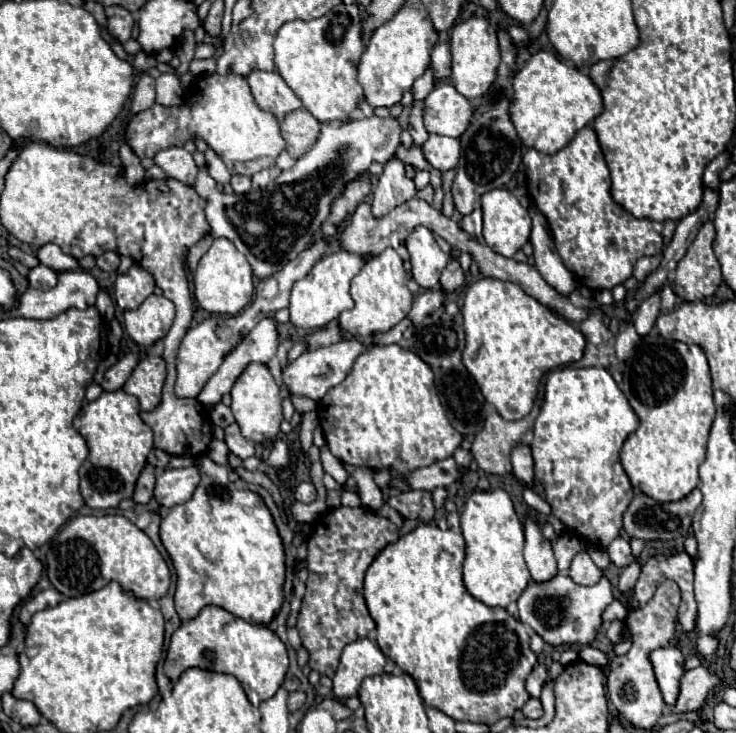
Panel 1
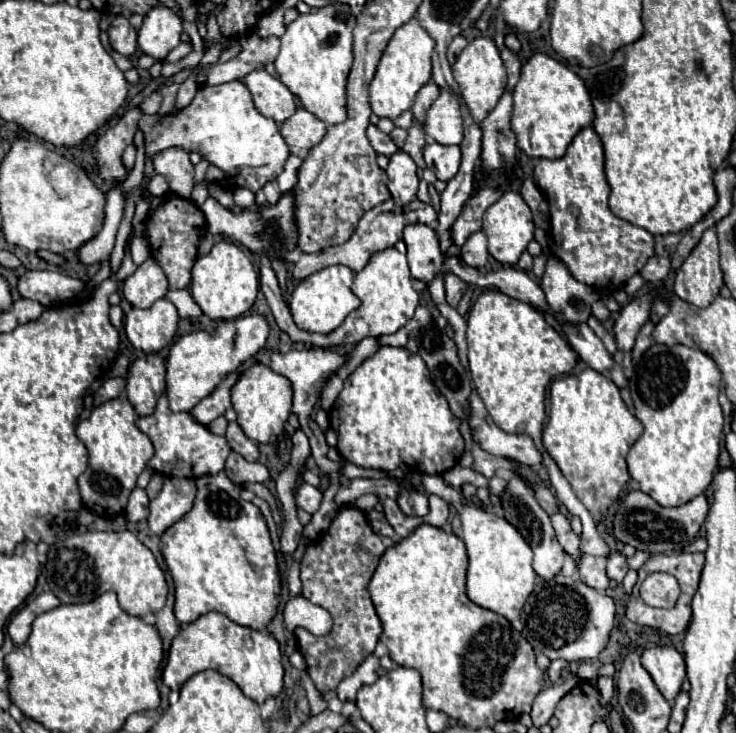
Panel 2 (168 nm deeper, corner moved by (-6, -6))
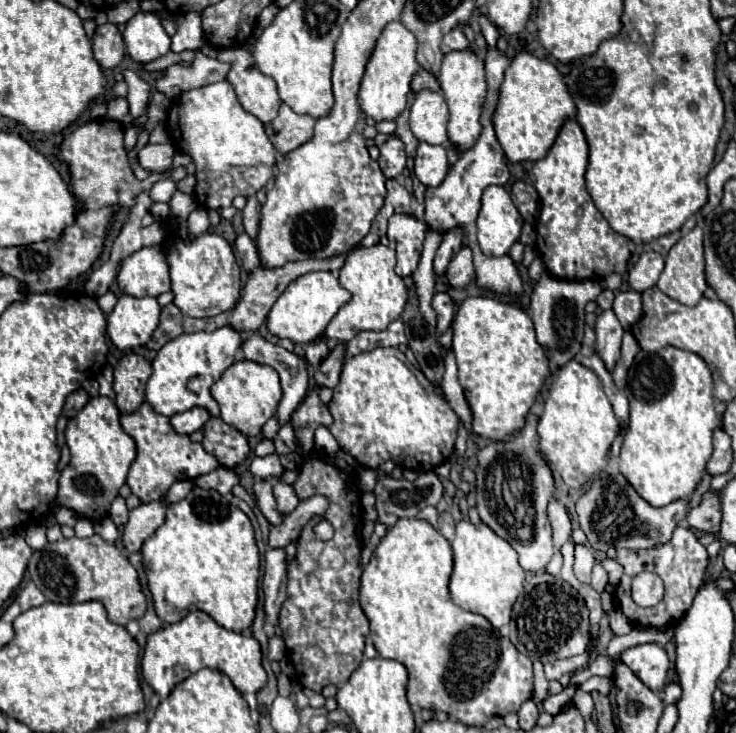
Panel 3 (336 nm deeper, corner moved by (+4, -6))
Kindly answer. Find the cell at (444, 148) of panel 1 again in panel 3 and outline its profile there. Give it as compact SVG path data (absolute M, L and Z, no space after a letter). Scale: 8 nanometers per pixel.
M419 142L415 154L415 176L423 186L435 188L441 184L449 172L447 150L443 146L431 146L427 142Z

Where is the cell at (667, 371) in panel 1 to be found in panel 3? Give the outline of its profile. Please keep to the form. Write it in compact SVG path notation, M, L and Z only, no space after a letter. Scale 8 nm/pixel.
M665 346L657 352L639 352L635 356L633 366L629 368L627 382L627 398L629 398L629 430L623 436L619 466L621 474L633 484L637 494L645 498L653 506L665 506L679 498L689 498L701 480L707 460L713 452L713 430L719 420L713 408L713 380L711 370L693 352L679 350L675 346Z

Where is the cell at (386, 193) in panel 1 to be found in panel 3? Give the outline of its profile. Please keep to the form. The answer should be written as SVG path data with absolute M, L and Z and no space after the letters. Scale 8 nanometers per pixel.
M391 134L389 140L379 148L381 150L381 158L379 158L379 166L383 170L383 174L387 178L397 178L403 168L405 168L405 144L399 140L397 134Z

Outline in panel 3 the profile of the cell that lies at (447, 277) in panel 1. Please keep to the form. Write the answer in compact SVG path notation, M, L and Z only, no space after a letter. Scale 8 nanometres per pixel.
M439 292L439 294L435 294L431 306L437 314L437 334L443 334L453 322L453 312L455 312L453 302L451 302L447 292Z

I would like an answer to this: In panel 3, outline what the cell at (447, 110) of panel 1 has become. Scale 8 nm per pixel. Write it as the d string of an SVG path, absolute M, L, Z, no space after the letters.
M421 90L415 94L409 126L417 140L427 144L445 144L449 110L445 98L435 90Z

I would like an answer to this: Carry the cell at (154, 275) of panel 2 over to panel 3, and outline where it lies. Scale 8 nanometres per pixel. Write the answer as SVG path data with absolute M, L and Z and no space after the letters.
M149 246L133 252L121 262L117 286L129 296L159 296L171 288L165 252L159 246Z

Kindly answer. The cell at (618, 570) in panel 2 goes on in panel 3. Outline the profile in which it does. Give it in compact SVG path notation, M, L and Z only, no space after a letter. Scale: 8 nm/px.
M597 562L593 568L593 580L591 580L591 588L597 592L603 592L607 586L607 572L603 570L603 566Z

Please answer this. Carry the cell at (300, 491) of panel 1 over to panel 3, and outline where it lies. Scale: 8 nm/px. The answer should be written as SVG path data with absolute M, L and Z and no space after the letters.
M275 482L275 486L273 486L273 496L275 496L275 500L277 500L277 510L279 510L281 514L289 514L289 512L293 512L293 510L299 506L299 498L295 496L293 486Z

